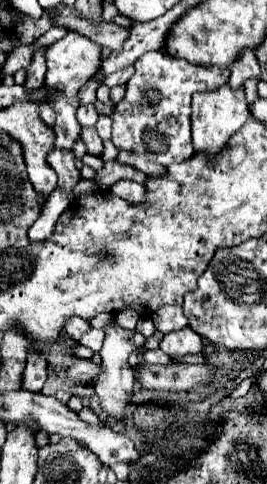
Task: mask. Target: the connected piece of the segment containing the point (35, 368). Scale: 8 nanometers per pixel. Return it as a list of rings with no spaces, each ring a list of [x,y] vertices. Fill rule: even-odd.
[[[31,354],[27,358],[27,366],[23,370],[21,388],[41,392],[45,380],[47,380],[47,360],[45,360],[45,356],[43,354]]]

